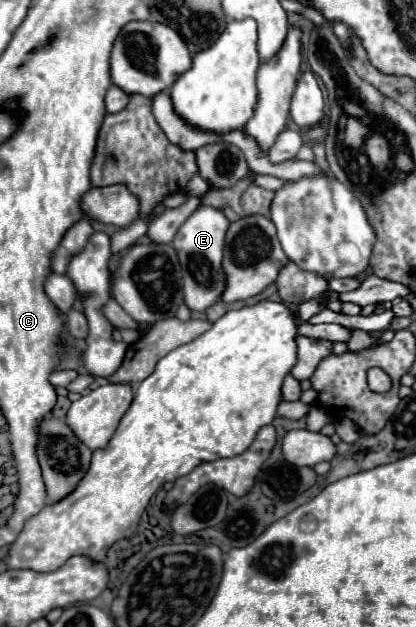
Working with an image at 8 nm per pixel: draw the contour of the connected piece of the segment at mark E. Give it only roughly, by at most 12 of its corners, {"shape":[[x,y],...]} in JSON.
{"shape":[[202,205],[172,241],[184,301],[206,311],[222,299],[230,221]]}

